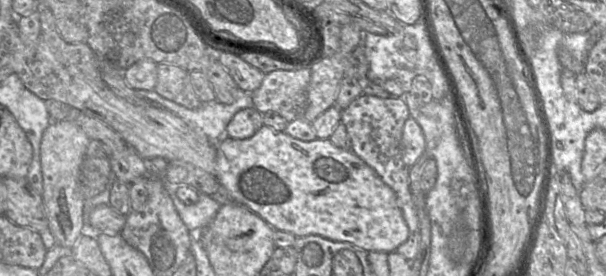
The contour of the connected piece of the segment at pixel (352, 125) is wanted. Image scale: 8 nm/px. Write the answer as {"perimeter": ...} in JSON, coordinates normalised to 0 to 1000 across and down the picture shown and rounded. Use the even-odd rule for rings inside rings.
{"perimeter":[[[596,344],[563,402],[563,449],[569,457],[578,500],[578,543],[601,583],[653,707],[677,855],[652,913],[672,942],[693,942],[691,801],[677,692],[675,609],[667,594],[662,565],[665,457],[675,424],[675,395],[662,355],[630,359]]]}

